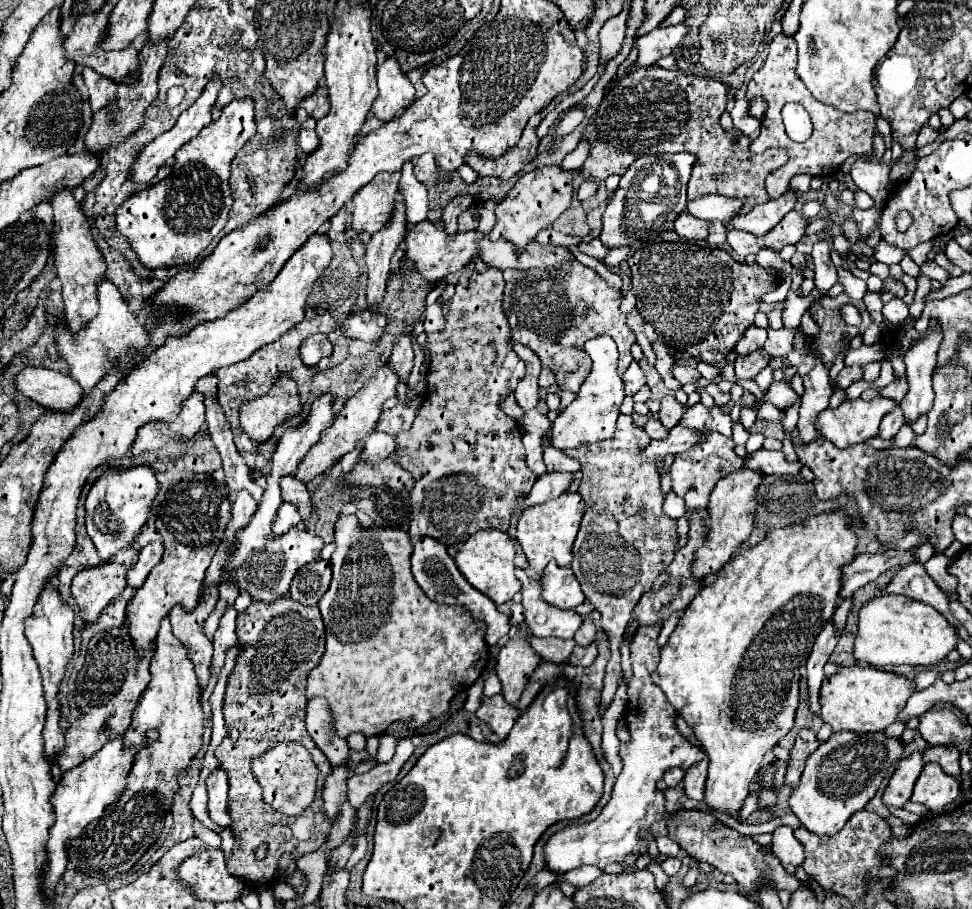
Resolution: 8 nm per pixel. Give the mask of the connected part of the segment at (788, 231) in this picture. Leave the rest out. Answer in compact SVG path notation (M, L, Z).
M790 211L772 231L768 231L768 235L762 237L762 243L766 249L774 251L780 251L784 245L796 245L804 237L806 225L808 221L800 213Z

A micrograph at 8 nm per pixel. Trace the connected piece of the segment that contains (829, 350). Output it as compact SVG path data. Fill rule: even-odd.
M842 293L838 297L822 297L816 303L812 303L810 311L812 311L812 315L814 315L818 327L820 327L820 335L814 339L814 343L808 343L808 339L798 329L796 339L794 339L794 349L804 349L804 351L818 353L824 359L824 365L830 365L830 367L832 367L838 351L846 349L846 343L850 339L854 339L858 333L864 333L870 325L870 317L868 317L864 301L854 301L846 293ZM846 303L854 305L860 311L862 325L850 327L848 323L842 321L840 309ZM844 335L846 335L846 341L844 341Z

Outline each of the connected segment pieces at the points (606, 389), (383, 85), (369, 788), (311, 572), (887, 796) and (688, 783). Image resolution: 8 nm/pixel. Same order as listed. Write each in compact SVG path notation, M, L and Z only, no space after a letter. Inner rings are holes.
M594 337L584 343L584 351L594 361L592 373L582 383L576 399L556 417L550 429L550 447L566 451L568 447L578 447L582 443L598 443L610 439L616 431L616 419L620 415L620 405L624 399L624 381L616 371L618 349L610 337Z
M386 57L376 65L376 79L378 97L370 111L374 117L390 121L414 101L414 87L408 81L406 73L400 69L396 57Z
M400 739L394 757L388 763L380 763L376 767L372 767L368 773L354 775L348 779L348 801L358 809L364 801L368 801L372 795L376 795L382 785L396 779L402 765L408 761L408 757L412 753L414 753L414 745L412 745L411 739Z
M316 559L316 561L304 565L296 573L296 577L290 585L290 597L304 605L318 605L318 601L330 587L330 579L332 579L330 561Z
M914 751L912 755L900 759L894 775L890 777L890 783L882 795L882 801L886 807L904 807L904 803L912 795L912 787L924 767L922 751Z
M704 757L702 761L698 761L696 765L692 765L692 767L686 771L684 791L686 791L688 799L694 799L694 801L702 801L702 799L704 799L706 775L708 775L708 757Z

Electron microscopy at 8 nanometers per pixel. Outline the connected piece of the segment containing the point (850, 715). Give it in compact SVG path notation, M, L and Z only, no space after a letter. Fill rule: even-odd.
M844 667L840 673L824 679L820 687L820 717L832 727L832 731L856 731L876 733L884 731L900 709L904 709L908 697L914 693L914 683L896 673L886 673L874 667Z

